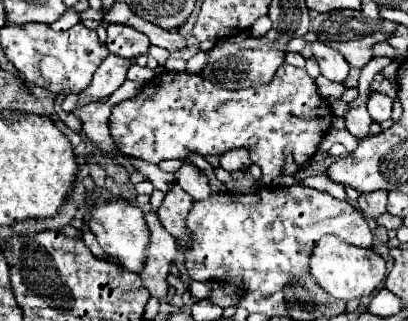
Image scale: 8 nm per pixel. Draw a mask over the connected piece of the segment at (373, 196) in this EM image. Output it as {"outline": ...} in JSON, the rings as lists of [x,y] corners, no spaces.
{"outline":[[[376,190],[376,192],[360,194],[358,208],[364,214],[364,218],[376,220],[380,214],[386,212],[386,192],[384,190]]]}

